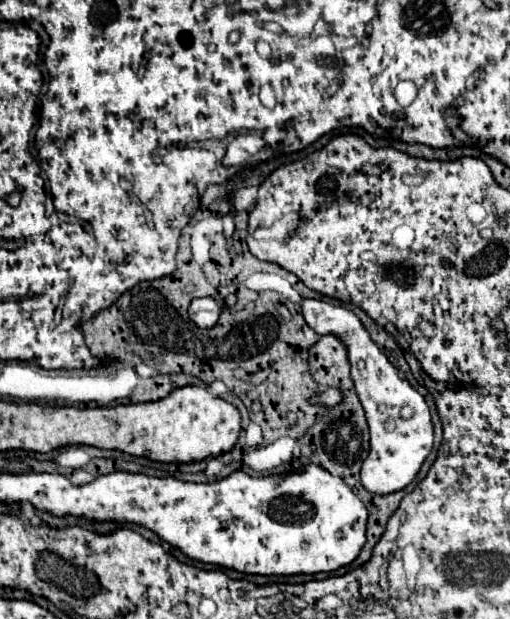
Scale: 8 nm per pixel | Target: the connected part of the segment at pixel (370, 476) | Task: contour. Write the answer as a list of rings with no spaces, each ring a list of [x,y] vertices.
[[[305,300],[303,316],[317,334],[337,334],[349,352],[351,378],[369,424],[369,456],[361,466],[361,484],[371,494],[391,494],[413,482],[433,448],[433,424],[423,396],[399,374],[387,356],[375,346],[359,318],[343,306],[323,300]]]

